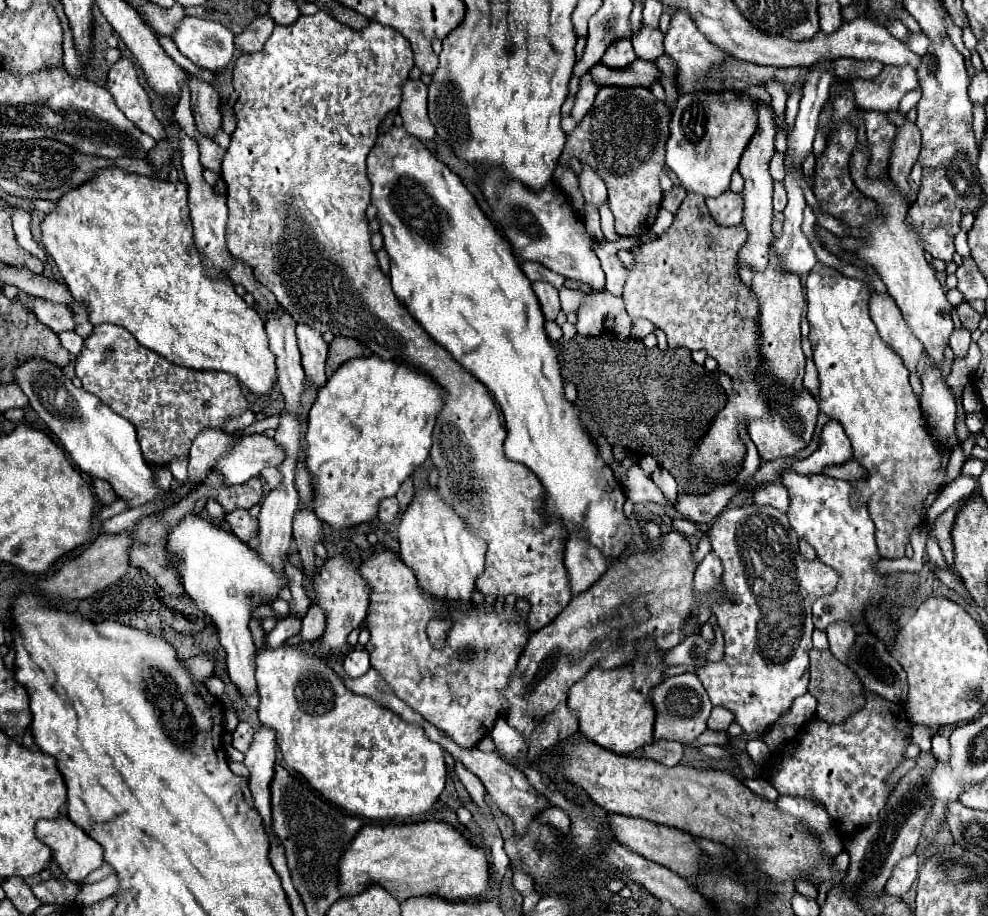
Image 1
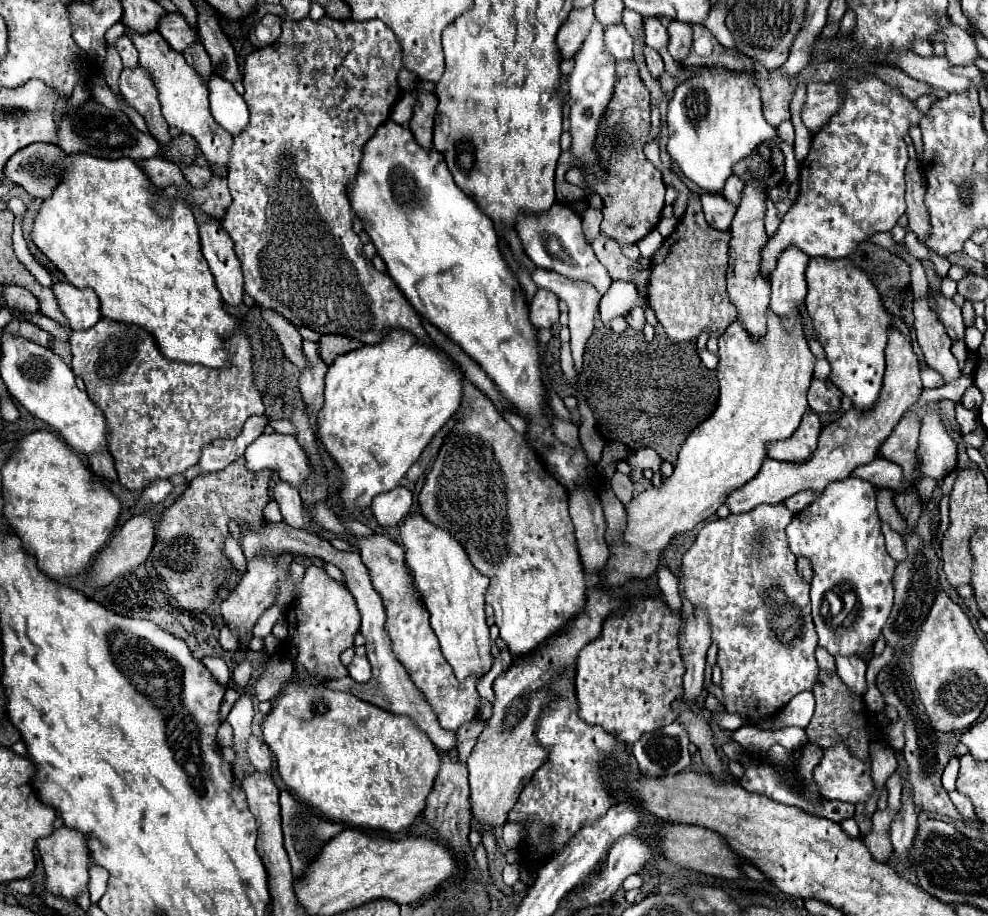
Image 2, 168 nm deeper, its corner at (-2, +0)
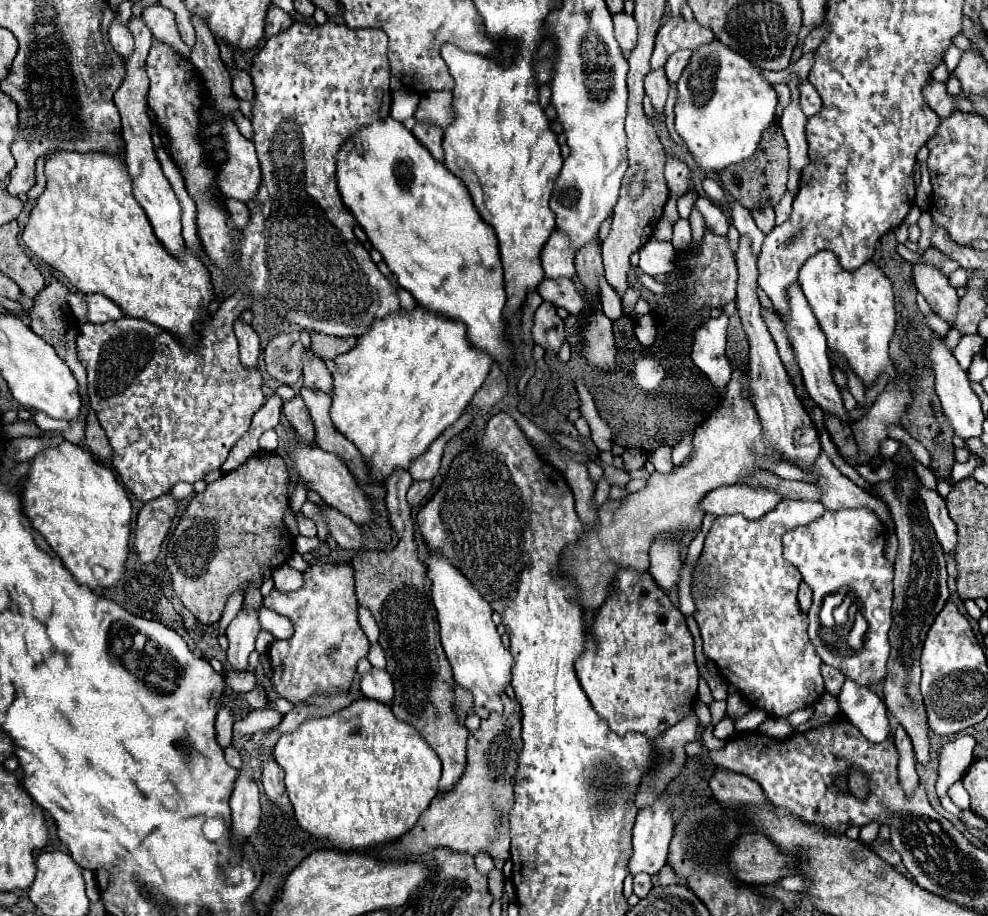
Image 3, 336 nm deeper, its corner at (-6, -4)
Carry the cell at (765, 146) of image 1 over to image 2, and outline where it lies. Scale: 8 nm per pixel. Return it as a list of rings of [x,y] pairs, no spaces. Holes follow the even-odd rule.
[[[746,183],[742,191],[742,201],[736,211],[734,223],[730,227],[732,241],[730,241],[730,263],[726,273],[728,293],[734,305],[738,307],[738,319],[742,325],[752,333],[752,337],[760,337],[766,331],[766,309],[770,303],[770,279],[760,273],[762,265],[762,249],[768,243],[768,235],[764,231],[764,217],[766,217],[766,195],[758,183]]]

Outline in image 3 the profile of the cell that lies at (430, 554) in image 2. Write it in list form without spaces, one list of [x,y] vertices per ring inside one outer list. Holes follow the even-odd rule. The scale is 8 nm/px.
[[[436,555],[428,557],[428,577],[432,581],[432,601],[438,611],[440,623],[440,641],[448,663],[454,673],[454,681],[458,687],[466,689],[474,697],[474,713],[482,719],[492,711],[502,713],[502,693],[512,683],[512,667],[514,657],[510,649],[502,645],[500,635],[496,633],[496,625],[492,623],[492,607],[482,601],[482,595],[474,591],[474,585],[446,559],[438,559]]]

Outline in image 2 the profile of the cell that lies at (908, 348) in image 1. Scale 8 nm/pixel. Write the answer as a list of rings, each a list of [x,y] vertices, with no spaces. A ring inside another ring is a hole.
[[[888,327],[886,333],[888,333],[886,375],[884,375],[884,387],[882,387],[876,407],[870,411],[862,411],[862,413],[858,409],[850,409],[838,421],[826,425],[820,433],[816,451],[812,453],[810,459],[802,463],[764,459],[758,475],[750,479],[746,485],[742,485],[740,489],[730,493],[730,499],[726,501],[726,505],[730,507],[732,513],[750,511],[760,503],[776,505],[800,491],[822,491],[830,481],[848,477],[854,471],[854,467],[866,465],[876,457],[880,445],[892,433],[902,413],[920,399],[920,393],[924,389],[920,381],[920,363],[914,353],[910,335],[904,335],[902,331],[894,327]]]

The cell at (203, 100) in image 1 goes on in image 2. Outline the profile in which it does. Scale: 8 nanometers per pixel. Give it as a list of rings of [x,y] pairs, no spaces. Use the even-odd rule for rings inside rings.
[[[200,43],[188,47],[188,49],[184,51],[184,59],[186,59],[186,63],[188,63],[190,67],[194,67],[194,71],[198,71],[198,75],[202,77],[204,83],[210,81],[210,77],[212,77],[210,57],[208,57],[206,49],[204,49]]]

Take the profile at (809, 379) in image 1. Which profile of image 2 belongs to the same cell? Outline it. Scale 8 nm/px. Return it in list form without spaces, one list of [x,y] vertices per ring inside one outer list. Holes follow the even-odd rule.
[[[818,377],[812,379],[812,385],[808,389],[808,405],[818,415],[836,413],[840,407],[840,399],[842,399],[842,393],[830,381],[822,381]]]

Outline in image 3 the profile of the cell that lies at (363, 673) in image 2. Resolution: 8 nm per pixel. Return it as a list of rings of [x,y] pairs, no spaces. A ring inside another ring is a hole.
[[[370,669],[360,681],[362,695],[368,699],[376,699],[380,703],[390,705],[394,697],[394,685],[386,669]]]

